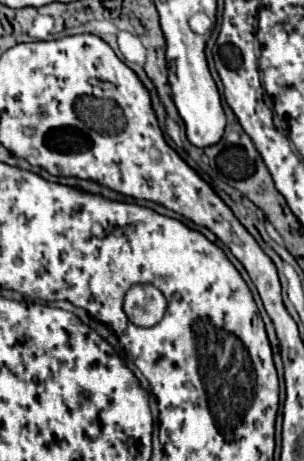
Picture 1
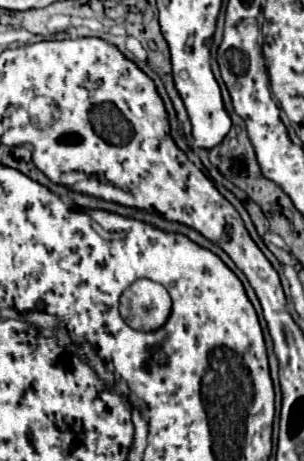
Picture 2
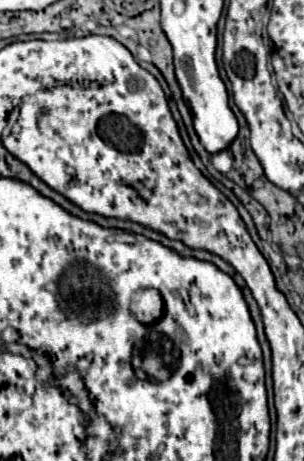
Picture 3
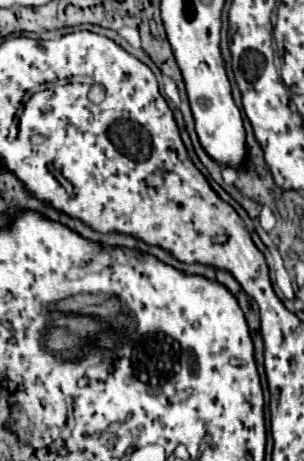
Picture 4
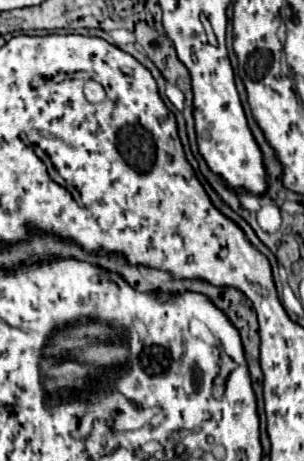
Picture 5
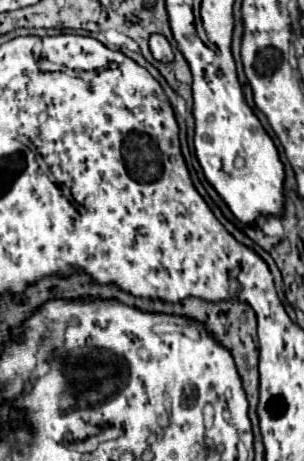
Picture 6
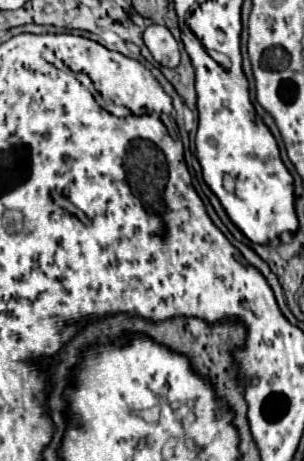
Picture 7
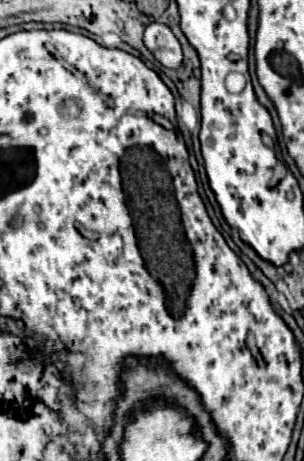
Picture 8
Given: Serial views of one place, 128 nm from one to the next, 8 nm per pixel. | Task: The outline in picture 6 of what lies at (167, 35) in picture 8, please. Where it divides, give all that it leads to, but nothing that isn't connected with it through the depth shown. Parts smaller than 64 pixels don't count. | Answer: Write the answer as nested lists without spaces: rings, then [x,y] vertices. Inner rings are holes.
[[[154,34],[154,36],[150,38],[150,50],[152,50],[154,58],[160,60],[160,62],[172,62],[172,60],[174,60],[172,48],[170,48],[168,40],[166,40],[162,34]]]

